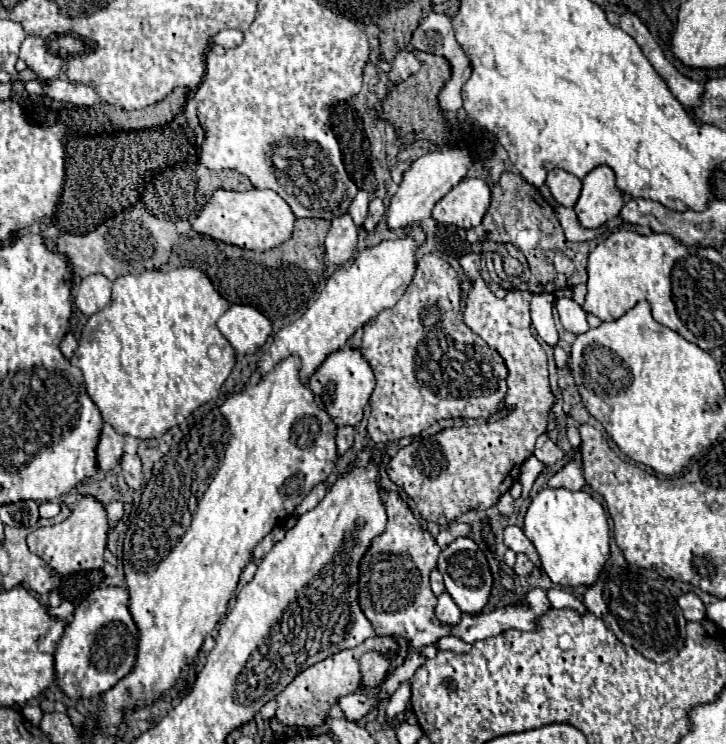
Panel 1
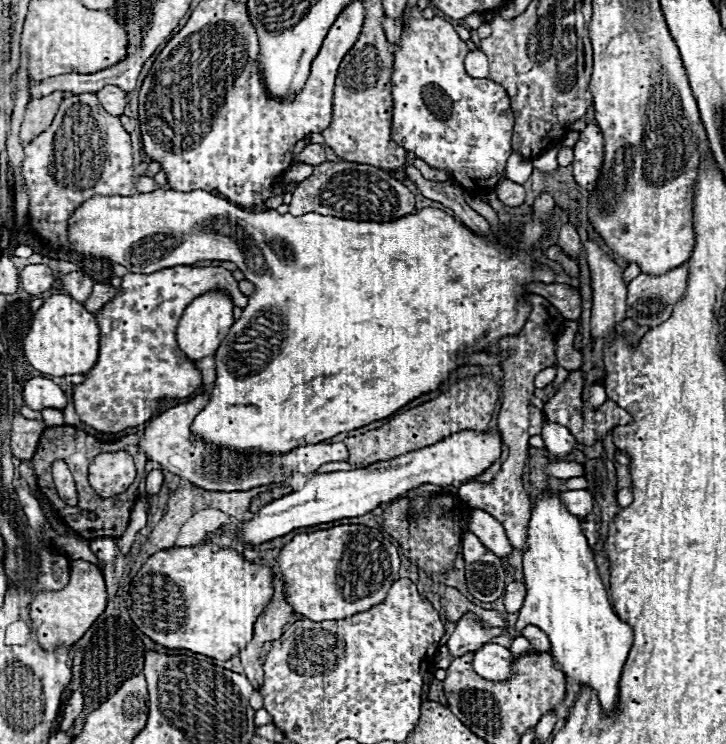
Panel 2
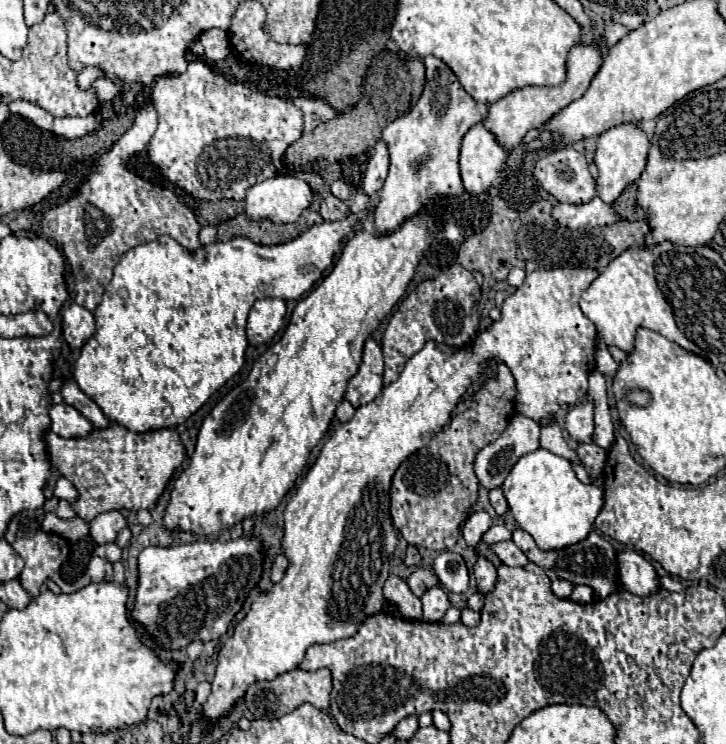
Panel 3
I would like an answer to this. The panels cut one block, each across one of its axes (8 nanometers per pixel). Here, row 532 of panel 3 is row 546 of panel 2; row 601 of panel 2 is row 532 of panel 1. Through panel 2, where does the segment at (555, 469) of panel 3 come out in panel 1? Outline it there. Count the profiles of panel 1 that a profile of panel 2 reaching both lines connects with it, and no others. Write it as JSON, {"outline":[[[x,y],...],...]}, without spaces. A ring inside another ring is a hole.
{"outline":[[[542,488],[528,506],[522,530],[532,540],[546,576],[560,586],[590,586],[598,578],[610,552],[604,508],[582,490]]]}

